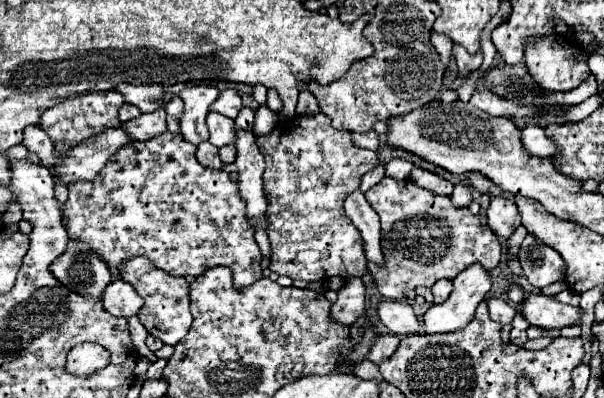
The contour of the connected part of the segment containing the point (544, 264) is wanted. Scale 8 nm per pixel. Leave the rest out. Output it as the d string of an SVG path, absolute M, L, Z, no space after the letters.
M528 235L520 245L518 261L524 269L524 277L536 289L552 285L564 277L564 261L560 253L540 243L534 235Z

